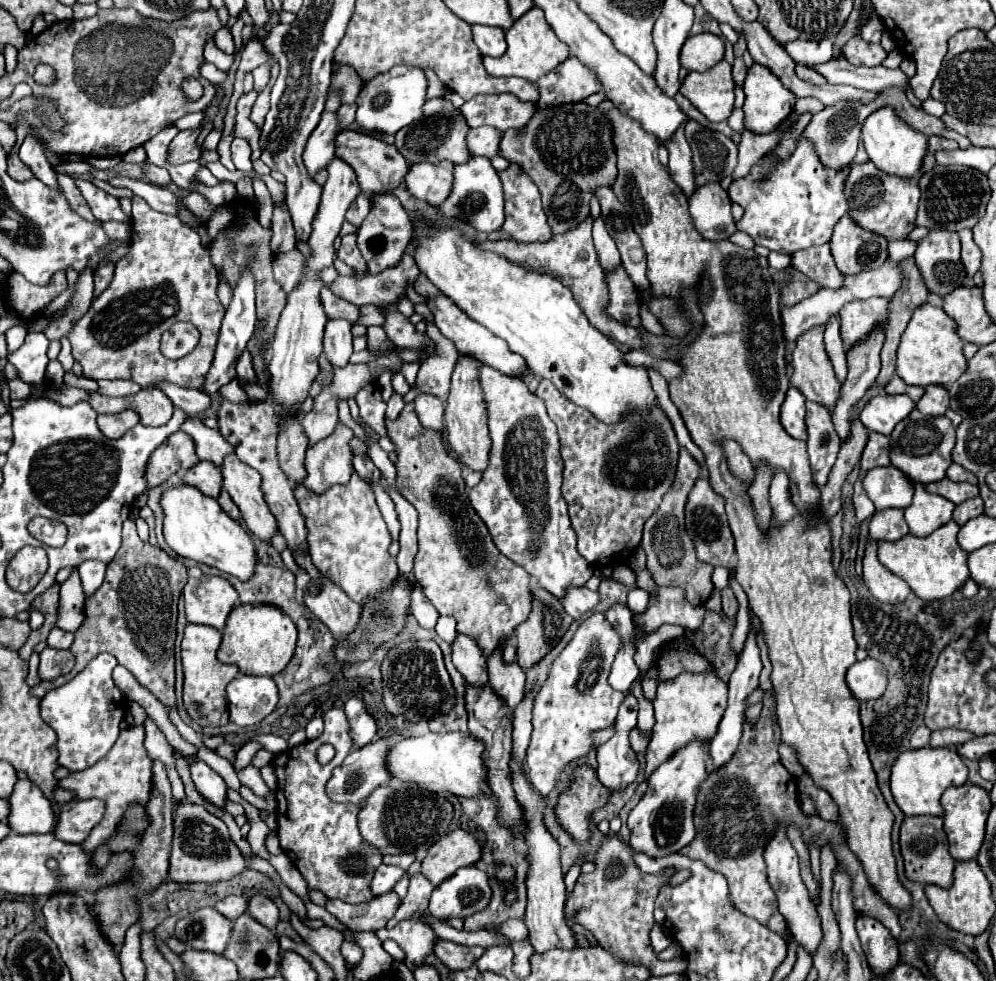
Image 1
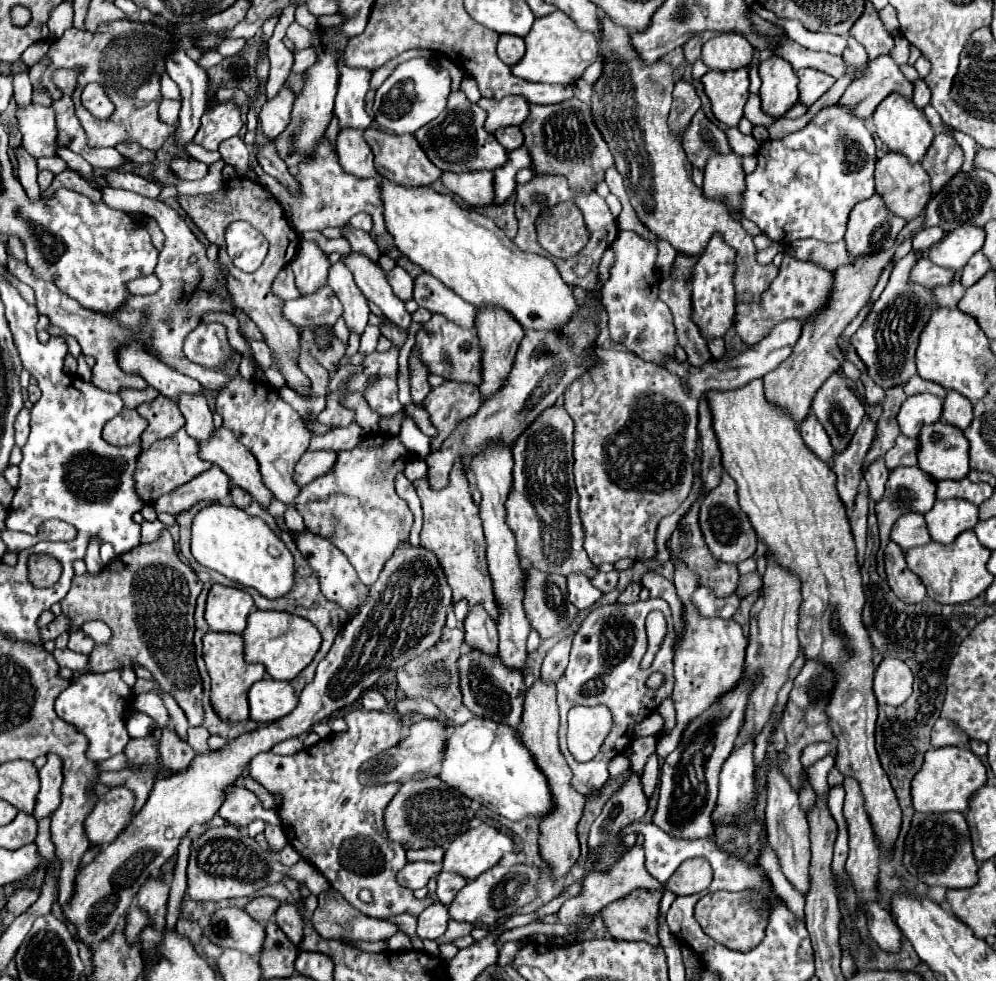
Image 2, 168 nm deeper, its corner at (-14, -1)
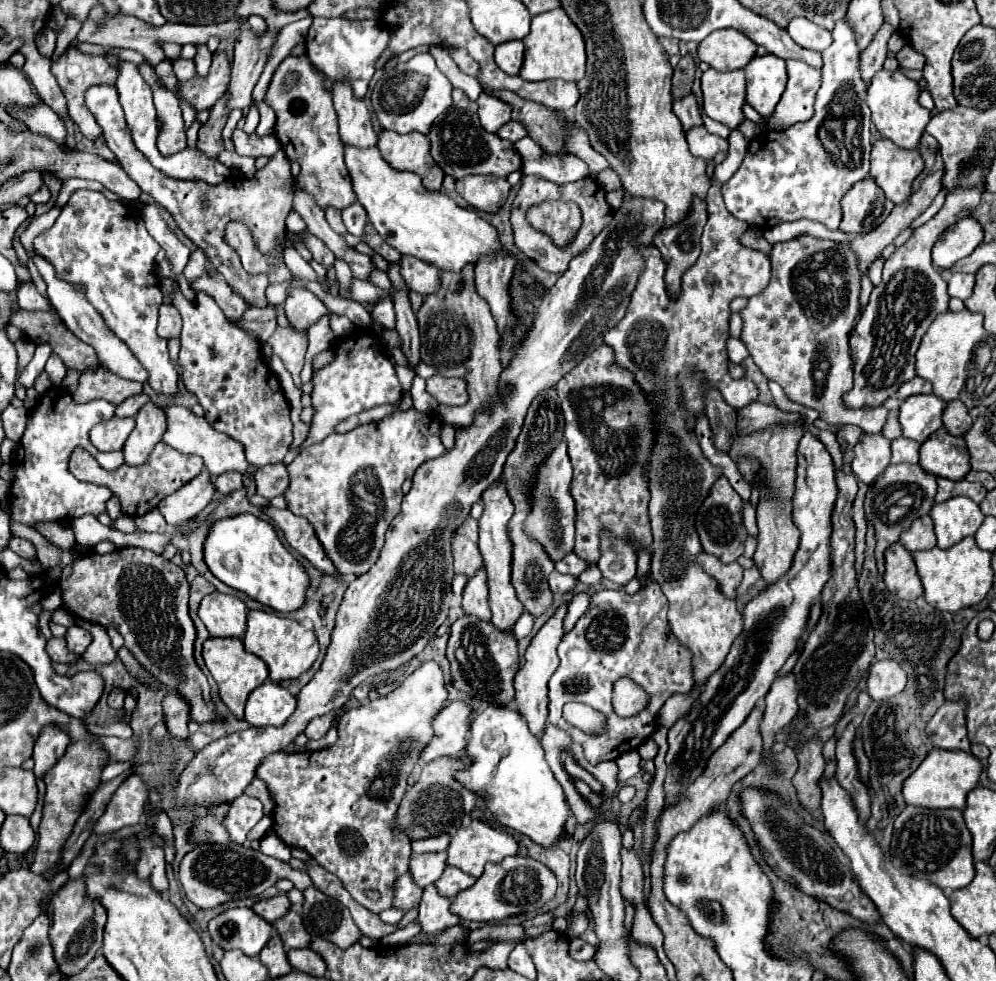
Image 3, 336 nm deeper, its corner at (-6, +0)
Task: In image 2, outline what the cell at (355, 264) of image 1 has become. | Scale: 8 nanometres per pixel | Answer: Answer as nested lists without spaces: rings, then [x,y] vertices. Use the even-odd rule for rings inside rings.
[[[345,225],[343,229],[345,229],[345,239],[349,239],[351,247],[353,247],[357,253],[367,255],[373,263],[377,263],[377,261],[379,261],[379,257],[381,257],[379,247],[377,247],[375,239],[373,239],[367,231],[355,229],[355,227],[351,227],[351,225]]]

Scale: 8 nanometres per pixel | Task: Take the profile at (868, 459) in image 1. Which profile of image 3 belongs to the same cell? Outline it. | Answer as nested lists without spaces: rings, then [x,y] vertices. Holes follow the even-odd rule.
[[[897,438],[891,442],[891,464],[899,464],[899,462],[909,462],[909,464],[917,464],[919,462],[919,442],[909,440],[909,438]]]

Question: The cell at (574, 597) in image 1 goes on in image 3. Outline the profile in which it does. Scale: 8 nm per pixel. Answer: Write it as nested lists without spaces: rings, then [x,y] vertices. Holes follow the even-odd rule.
[[[551,572],[551,576],[549,576],[549,588],[553,590],[553,592],[569,592],[573,586],[575,586],[575,578],[573,576],[569,576],[569,574],[559,574],[559,572]]]

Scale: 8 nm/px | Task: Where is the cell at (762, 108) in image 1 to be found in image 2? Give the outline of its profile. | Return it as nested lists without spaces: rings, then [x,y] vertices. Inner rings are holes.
[[[773,55],[759,65],[761,75],[761,109],[773,119],[785,117],[785,113],[799,101],[797,75],[791,63]]]

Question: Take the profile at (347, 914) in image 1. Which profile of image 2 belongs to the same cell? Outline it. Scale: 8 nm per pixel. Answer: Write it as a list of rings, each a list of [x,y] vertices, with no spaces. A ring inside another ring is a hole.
[[[335,889],[319,895],[319,907],[313,913],[313,927],[321,937],[347,941],[383,941],[397,931],[397,925],[387,919],[367,917],[359,913]]]

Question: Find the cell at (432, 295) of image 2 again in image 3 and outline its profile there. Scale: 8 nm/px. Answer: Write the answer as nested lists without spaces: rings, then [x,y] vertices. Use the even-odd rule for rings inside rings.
[[[403,256],[399,266],[409,290],[415,290],[423,296],[439,290],[439,268],[423,264],[423,260],[415,260],[413,256]]]

